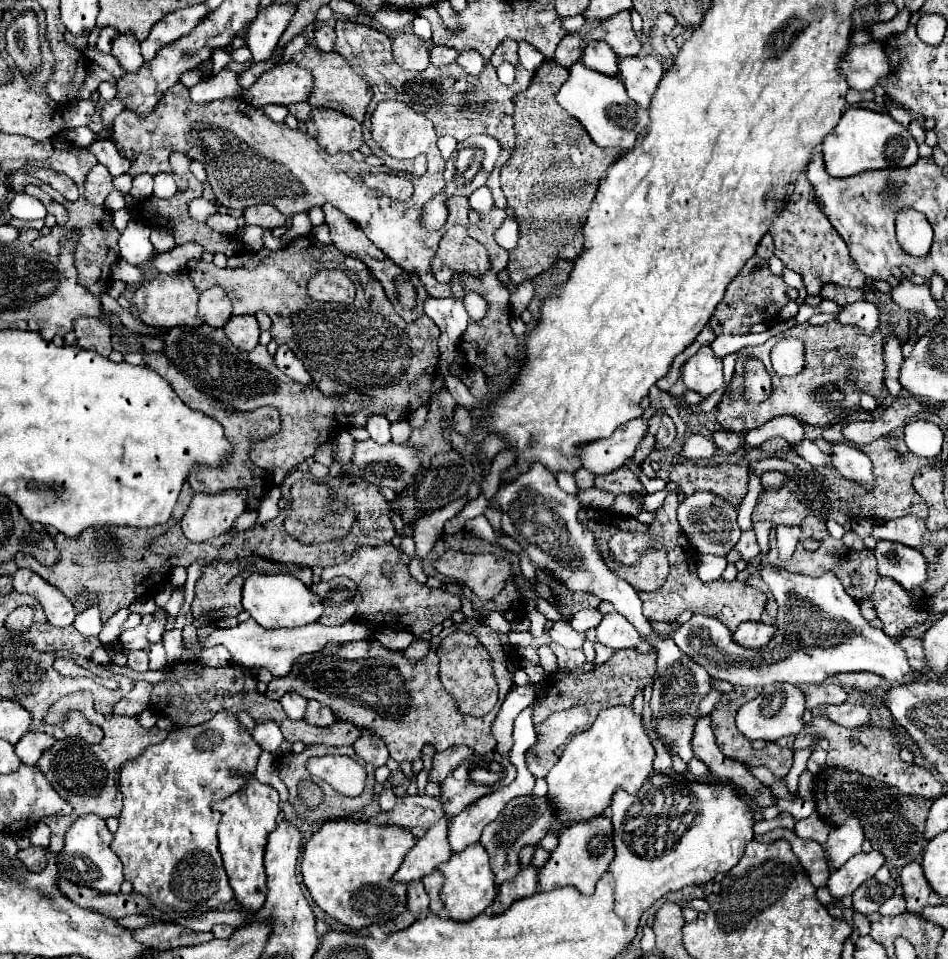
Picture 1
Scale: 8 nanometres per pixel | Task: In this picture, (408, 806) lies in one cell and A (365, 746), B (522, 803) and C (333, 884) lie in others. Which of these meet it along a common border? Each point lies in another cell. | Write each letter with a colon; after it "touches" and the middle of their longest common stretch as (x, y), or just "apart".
A: apart
B: apart
C: touches (398, 825)

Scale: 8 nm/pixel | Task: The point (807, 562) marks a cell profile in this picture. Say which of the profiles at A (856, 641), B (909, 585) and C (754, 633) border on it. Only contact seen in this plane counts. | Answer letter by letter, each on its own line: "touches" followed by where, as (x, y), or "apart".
A: touches (817, 576)
B: touches (876, 562)
C: apart

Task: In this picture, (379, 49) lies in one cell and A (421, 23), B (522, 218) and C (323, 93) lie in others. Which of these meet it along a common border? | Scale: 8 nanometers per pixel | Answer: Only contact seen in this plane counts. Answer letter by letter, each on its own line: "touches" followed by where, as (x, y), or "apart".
A: apart
B: touches (504, 165)
C: touches (358, 72)

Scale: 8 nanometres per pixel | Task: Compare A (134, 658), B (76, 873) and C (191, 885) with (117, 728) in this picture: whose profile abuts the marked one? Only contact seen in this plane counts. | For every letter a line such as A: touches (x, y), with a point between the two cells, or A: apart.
A: apart
B: touches (74, 822)
C: touches (129, 760)

